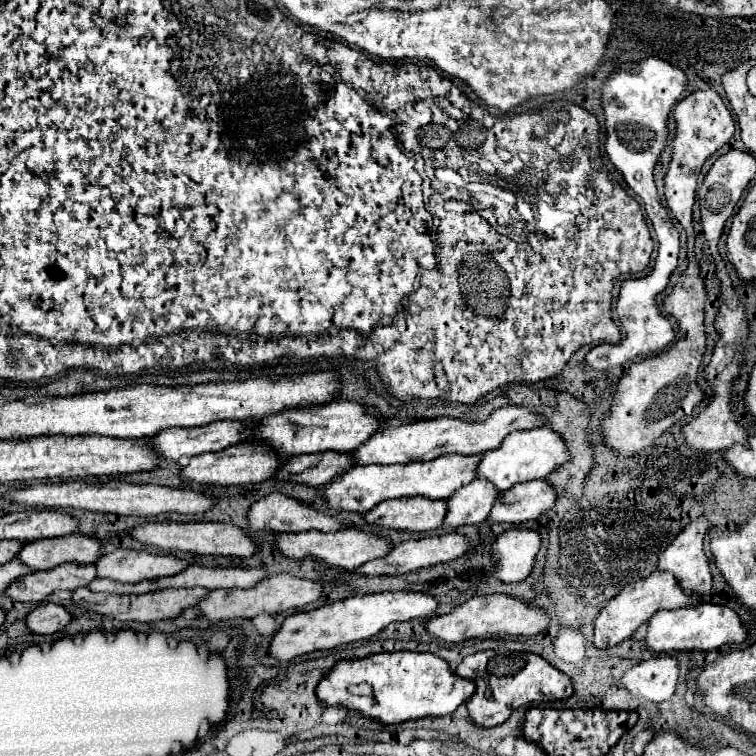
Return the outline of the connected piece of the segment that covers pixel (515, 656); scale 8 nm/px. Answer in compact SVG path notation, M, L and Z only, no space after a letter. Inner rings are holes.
M507 649L501 651L479 651L475 655L465 657L455 669L455 675L463 679L471 679L475 683L475 693L467 701L469 721L477 727L495 727L509 719L509 715L527 703L553 703L567 699L573 693L571 681L567 675L551 667L543 657L533 653L511 653Z

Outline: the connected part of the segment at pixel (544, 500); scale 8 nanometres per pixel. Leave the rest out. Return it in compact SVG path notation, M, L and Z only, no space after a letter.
M535 479L527 483L513 485L507 491L501 491L489 513L489 521L497 523L525 523L535 521L555 503L555 491L547 481Z

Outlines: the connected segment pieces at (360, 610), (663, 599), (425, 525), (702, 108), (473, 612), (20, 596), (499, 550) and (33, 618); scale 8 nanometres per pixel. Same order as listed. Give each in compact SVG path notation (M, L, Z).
M385 591L385 593L373 593L373 595L353 595L343 601L335 601L329 605L323 605L319 609L301 611L291 617L287 617L281 625L281 629L275 633L273 641L269 643L269 657L277 661L289 661L293 657L321 651L321 649L333 649L343 643L361 641L377 635L381 629L385 629L393 621L409 621L417 617L433 615L437 603L431 595L425 593L411 593L411 591Z
M651 573L647 579L627 585L623 591L619 591L613 599L609 599L605 603L605 607L597 613L597 617L593 621L593 625L595 625L593 645L599 649L613 647L613 645L629 639L633 635L633 631L639 625L647 623L647 619L651 615L655 615L659 609L679 609L679 607L689 607L689 605L697 605L697 603L699 603L697 597L689 597L689 595L683 595L683 591L679 591L679 585L675 583L673 575Z
M427 497L393 499L375 505L363 513L367 525L387 527L395 531L433 531L441 527L445 515L445 501L433 501Z
M699 89L687 95L685 99L677 101L673 109L673 117L677 123L677 135L673 139L671 147L671 163L665 173L665 201L685 233L695 233L691 227L691 211L695 203L695 191L697 191L697 175L709 155L713 155L717 149L721 149L735 131L735 121L731 115L731 109L723 101L723 97L715 89Z
M483 595L483 597L471 597L463 605L455 607L447 615L431 617L425 621L425 629L435 635L437 639L443 639L447 643L461 643L475 637L499 637L499 635L511 635L511 637L527 637L541 633L549 623L549 617L543 615L543 611L529 607L525 601L507 597L507 595Z
M63 563L53 569L27 573L23 575L23 579L15 579L5 589L5 595L13 601L37 603L57 589L73 591L77 587L87 587L87 583L91 583L93 579L95 579L95 565Z
M519 527L501 533L491 545L495 577L503 583L523 581L533 567L533 559L539 553L539 545L541 537L533 529Z
M45 603L45 605L37 605L27 617L25 617L25 625L31 633L37 635L47 635L47 633L57 633L61 631L67 623L71 621L71 615L55 603Z

